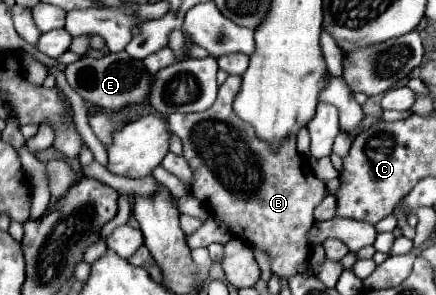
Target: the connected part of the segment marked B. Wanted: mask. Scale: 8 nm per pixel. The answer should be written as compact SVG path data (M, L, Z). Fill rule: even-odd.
M228 76L226 82L218 88L218 98L212 108L200 114L170 114L168 124L170 130L176 136L180 136L180 140L184 142L186 162L192 166L196 178L196 186L192 186L194 196L200 202L208 204L218 220L230 222L228 228L234 236L244 238L252 246L258 246L264 252L268 252L272 256L274 274L278 274L280 278L290 278L298 274L298 266L308 262L310 256L308 232L314 226L314 208L326 196L326 186L312 174L310 168L306 168L306 160L298 154L294 138L290 138L284 146L280 146L278 152L272 152L264 142L254 138L252 126L248 126L244 120L240 120L234 114L232 100L240 90L240 82L242 82L240 76Z

